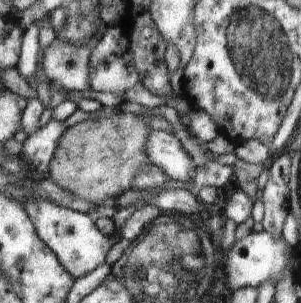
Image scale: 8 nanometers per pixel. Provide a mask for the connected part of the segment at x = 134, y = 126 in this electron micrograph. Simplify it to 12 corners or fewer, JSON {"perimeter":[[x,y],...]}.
{"perimeter":[[117,111],[61,135],[48,178],[89,203],[149,165],[145,116]]}

